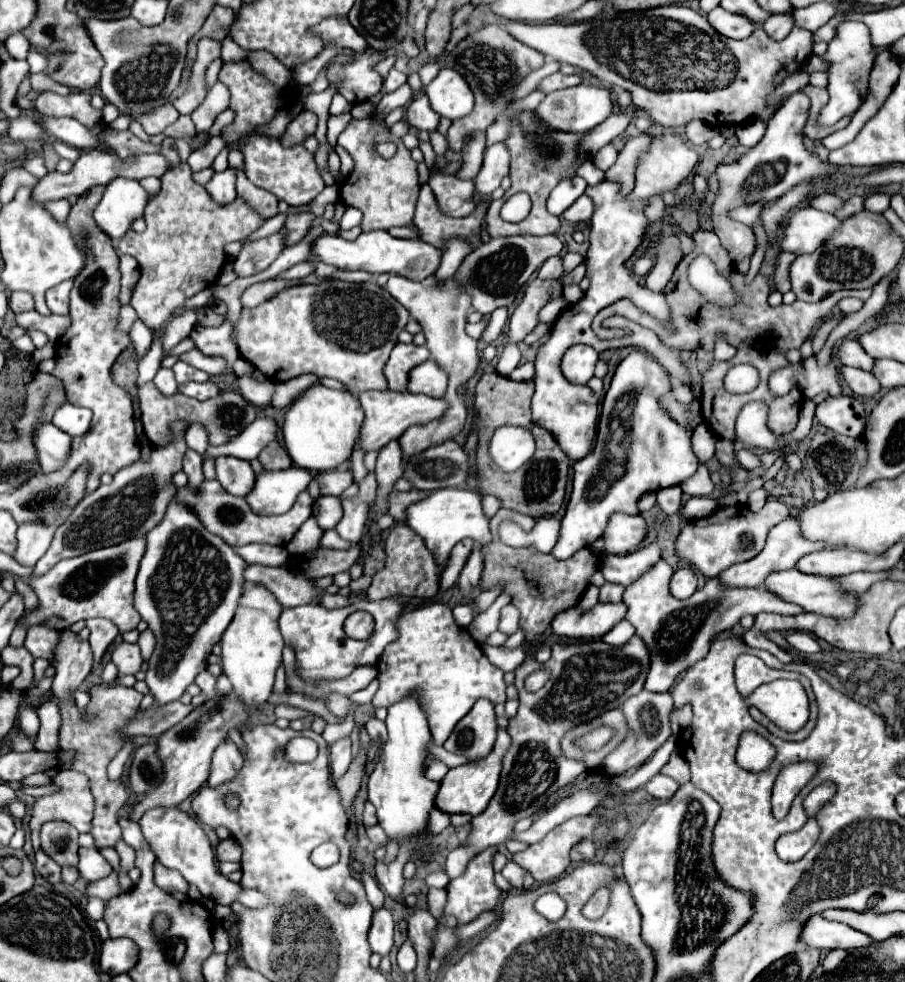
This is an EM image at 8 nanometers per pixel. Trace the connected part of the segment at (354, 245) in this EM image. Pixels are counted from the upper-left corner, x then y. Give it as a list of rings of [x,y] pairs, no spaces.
[[[374,230],[374,232],[362,232],[356,240],[348,242],[340,238],[338,234],[326,234],[320,236],[312,248],[316,260],[322,260],[330,266],[336,266],[340,270],[366,270],[372,274],[398,274],[410,280],[424,280],[426,276],[432,276],[440,266],[442,250],[426,244],[424,240],[408,240],[408,238],[394,238],[386,230]]]

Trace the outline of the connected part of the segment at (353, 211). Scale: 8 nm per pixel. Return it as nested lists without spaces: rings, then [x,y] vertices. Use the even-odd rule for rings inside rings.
[[[346,206],[346,212],[340,220],[340,230],[350,230],[354,226],[358,226],[362,220],[362,212],[358,208],[352,208],[352,206]]]

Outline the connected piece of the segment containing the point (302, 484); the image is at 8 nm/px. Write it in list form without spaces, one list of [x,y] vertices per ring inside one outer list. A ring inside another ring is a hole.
[[[298,466],[278,472],[266,470],[256,476],[254,490],[246,496],[246,502],[256,514],[262,516],[284,514],[294,506],[298,494],[308,488],[310,480],[312,474]]]

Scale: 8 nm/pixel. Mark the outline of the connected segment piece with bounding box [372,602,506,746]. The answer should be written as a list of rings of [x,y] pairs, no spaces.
[[[431,602],[417,608],[404,610],[398,619],[398,638],[388,644],[378,660],[380,688],[372,704],[390,706],[410,694],[415,694],[419,704],[428,714],[428,724],[436,746],[448,739],[460,718],[464,718],[478,698],[488,698],[494,704],[506,702],[504,672],[490,664],[482,654],[478,642],[460,628],[452,618],[452,608],[441,602]]]

